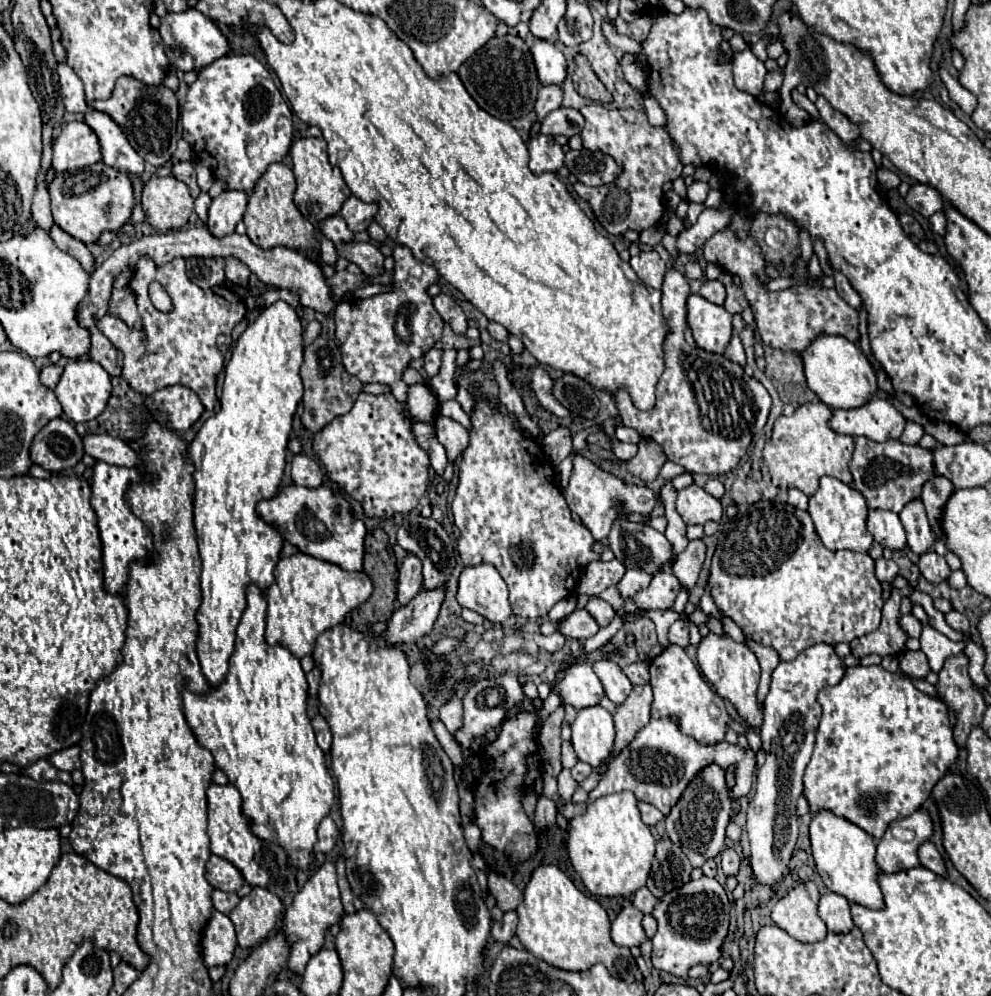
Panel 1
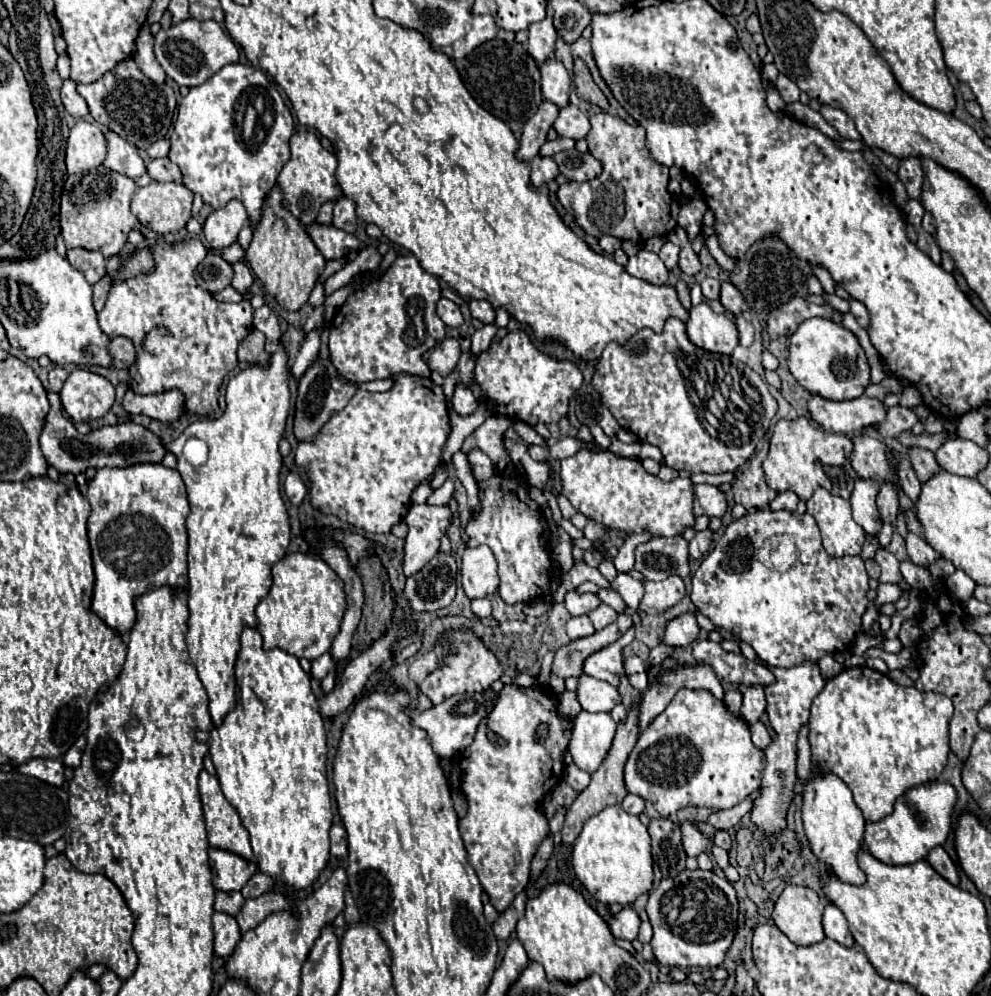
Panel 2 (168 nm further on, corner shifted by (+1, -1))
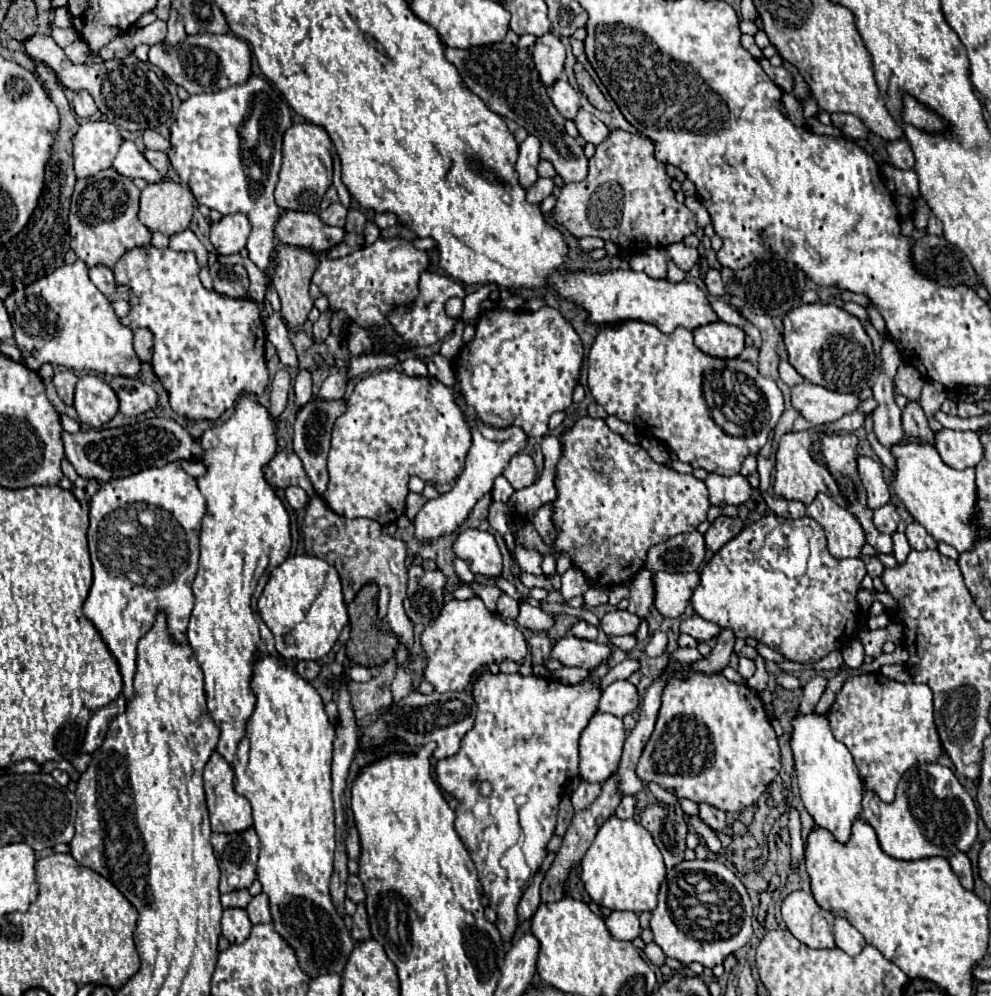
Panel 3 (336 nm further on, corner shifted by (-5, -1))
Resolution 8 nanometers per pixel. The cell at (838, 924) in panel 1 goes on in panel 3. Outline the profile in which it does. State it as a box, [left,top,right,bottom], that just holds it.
[835,916,865,956]

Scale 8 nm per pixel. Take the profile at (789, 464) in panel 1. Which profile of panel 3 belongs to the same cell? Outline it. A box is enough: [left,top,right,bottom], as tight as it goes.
[773,430,893,554]

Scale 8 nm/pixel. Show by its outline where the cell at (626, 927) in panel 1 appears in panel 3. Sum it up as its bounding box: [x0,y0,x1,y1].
[605,912,641,940]

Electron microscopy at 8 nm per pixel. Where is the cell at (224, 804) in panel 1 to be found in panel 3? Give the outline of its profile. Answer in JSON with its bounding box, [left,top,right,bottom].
[203,752,253,834]

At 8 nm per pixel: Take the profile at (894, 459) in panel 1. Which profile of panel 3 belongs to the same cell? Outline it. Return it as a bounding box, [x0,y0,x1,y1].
[873,504,901,534]

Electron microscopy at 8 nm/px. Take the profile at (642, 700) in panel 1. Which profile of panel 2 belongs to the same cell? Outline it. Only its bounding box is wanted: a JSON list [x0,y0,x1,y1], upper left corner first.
[561,704,639,846]

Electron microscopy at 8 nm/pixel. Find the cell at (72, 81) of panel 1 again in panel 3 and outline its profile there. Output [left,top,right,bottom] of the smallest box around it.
[73,90,97,118]

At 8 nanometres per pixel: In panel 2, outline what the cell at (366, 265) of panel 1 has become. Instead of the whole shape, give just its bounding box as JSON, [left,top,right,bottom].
[305,222,363,260]

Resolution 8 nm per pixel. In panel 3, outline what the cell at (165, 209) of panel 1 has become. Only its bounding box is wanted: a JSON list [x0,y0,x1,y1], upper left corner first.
[139,180,195,236]

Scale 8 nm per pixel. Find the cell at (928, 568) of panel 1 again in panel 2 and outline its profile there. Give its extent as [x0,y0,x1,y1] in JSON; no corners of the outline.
[905,532,939,566]

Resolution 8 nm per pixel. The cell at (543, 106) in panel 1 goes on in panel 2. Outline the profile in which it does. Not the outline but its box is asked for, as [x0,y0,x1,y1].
[515,102,559,162]

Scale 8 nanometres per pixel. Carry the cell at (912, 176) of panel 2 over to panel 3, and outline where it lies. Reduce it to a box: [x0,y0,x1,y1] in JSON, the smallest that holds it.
[887,138,915,170]

